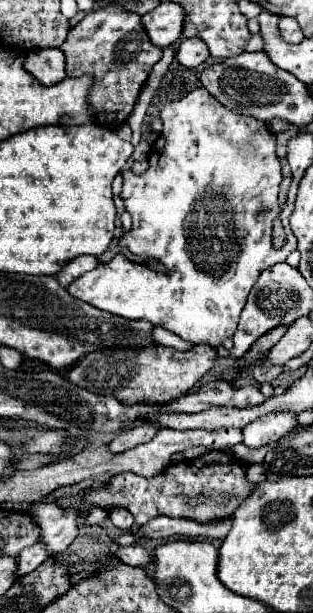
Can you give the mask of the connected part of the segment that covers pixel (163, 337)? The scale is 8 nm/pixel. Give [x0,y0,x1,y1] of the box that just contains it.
[152,326,193,352]

